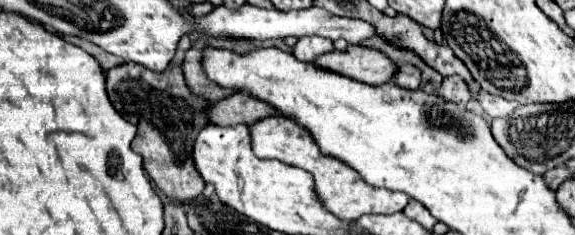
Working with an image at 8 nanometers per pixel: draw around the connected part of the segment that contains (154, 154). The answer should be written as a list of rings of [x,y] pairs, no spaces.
[[[183,36],[175,60],[171,62],[171,68],[167,68],[167,72],[147,72],[147,68],[143,68],[141,64],[131,62],[123,62],[105,72],[107,96],[113,108],[125,120],[137,124],[137,134],[131,148],[141,154],[143,168],[157,184],[157,188],[177,202],[193,200],[205,188],[201,174],[195,170],[193,144],[197,134],[207,124],[211,124],[207,116],[209,102],[201,96],[195,96],[183,76],[183,58],[189,48],[191,40]]]

